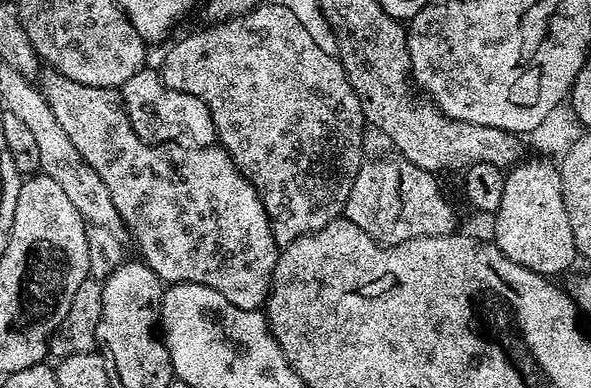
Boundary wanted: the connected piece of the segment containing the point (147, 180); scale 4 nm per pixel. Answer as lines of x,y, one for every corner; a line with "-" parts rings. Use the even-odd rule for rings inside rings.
46,71
46,74
43,72
41,79
40,92
52,107
52,115
56,115
56,123
60,123
60,127
64,127
64,135
68,135
68,139
72,139
76,151
80,151
83,159
93,167
96,175
100,175
100,179
108,187
108,191
112,195
112,203
116,205
116,211
122,217
123,226
128,230
128,233
130,229
135,243
138,244
139,251
143,253
141,256
144,258
145,265
156,274
159,281
170,285
203,285
209,289
214,289
220,295
224,295
224,299
228,299
228,303
232,303
236,307
261,310
270,296
270,287
274,279
274,267
278,263
279,250
274,244
274,232
270,230
270,218
266,215
262,200
258,198
258,192
250,186
250,181
235,167
234,158
221,147
189,147
190,149
185,149
184,146
186,145
182,143
150,144
145,142
130,126
130,120
117,88
88,87
84,83
76,83
62,73
53,71

